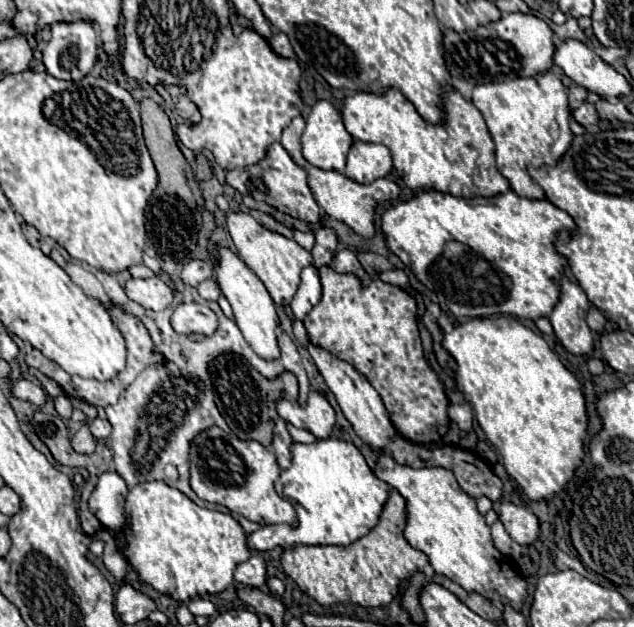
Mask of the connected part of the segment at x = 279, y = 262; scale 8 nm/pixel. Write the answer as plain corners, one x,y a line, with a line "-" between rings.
217,196
217,206
219,210
225,214
225,222
227,222
227,230
233,238
233,244
241,256
241,260
259,276
259,280
265,284
267,292
271,294
275,304
289,304
293,294
297,292
299,286
299,274
305,266
309,266
313,262
311,252
307,252
305,248
301,248
295,240
289,240
277,232
271,232
267,228
263,228
251,214
247,212
231,212
229,204
223,196

